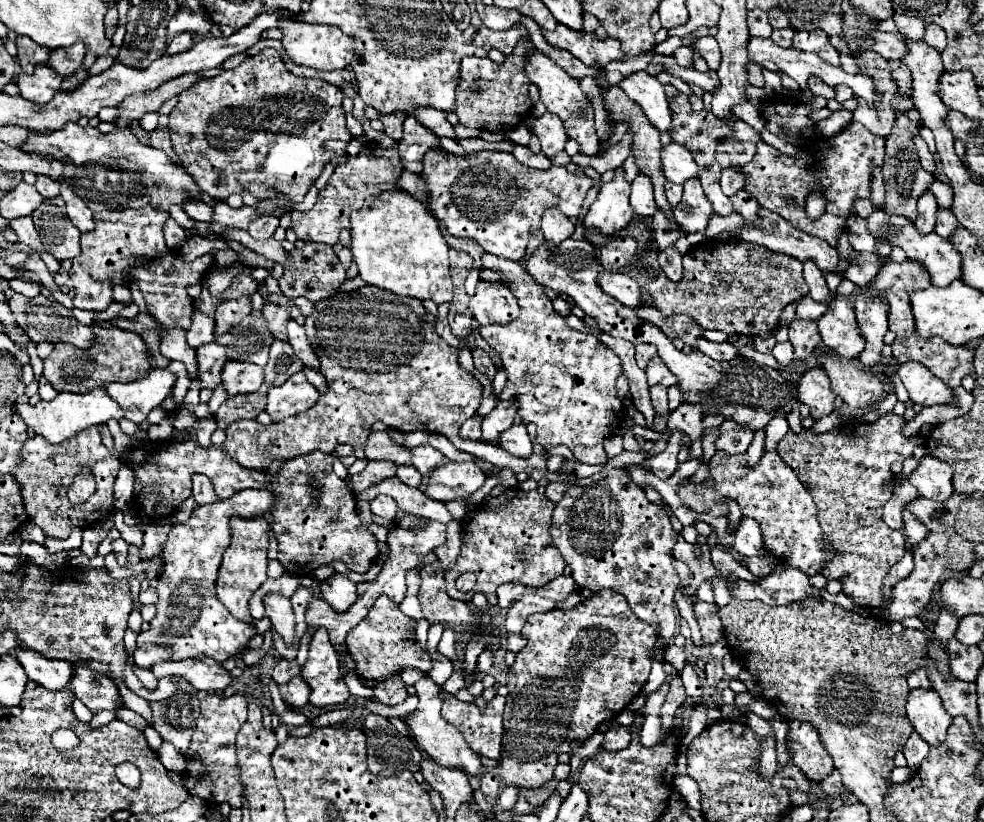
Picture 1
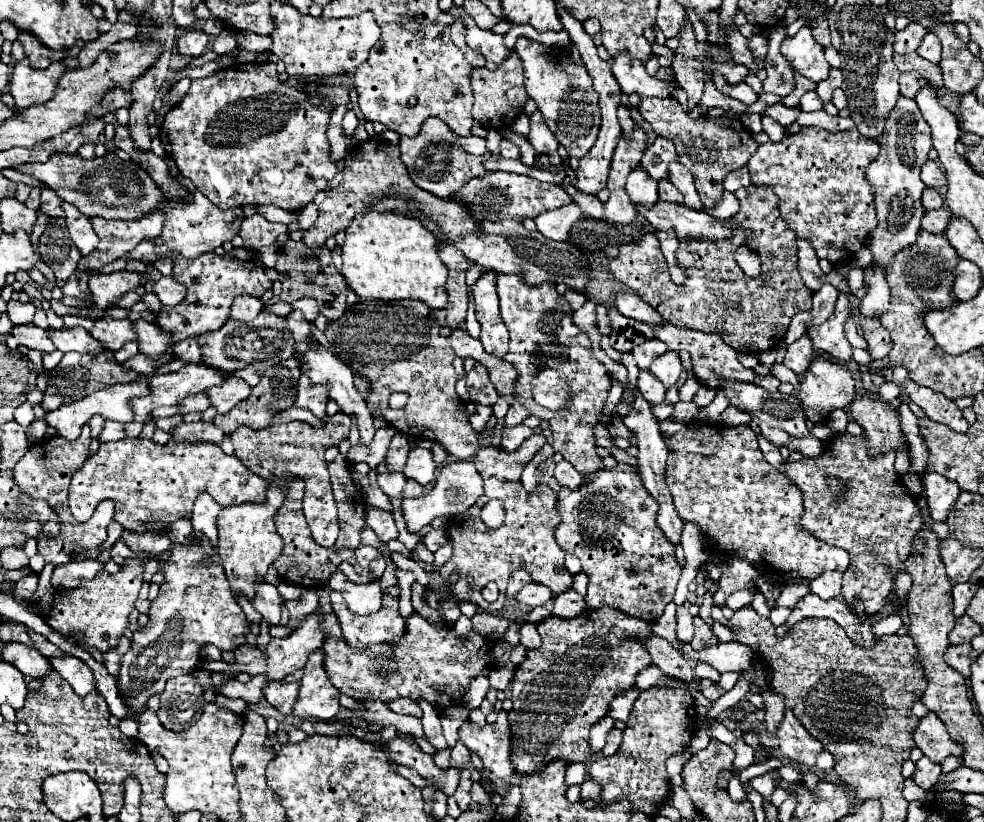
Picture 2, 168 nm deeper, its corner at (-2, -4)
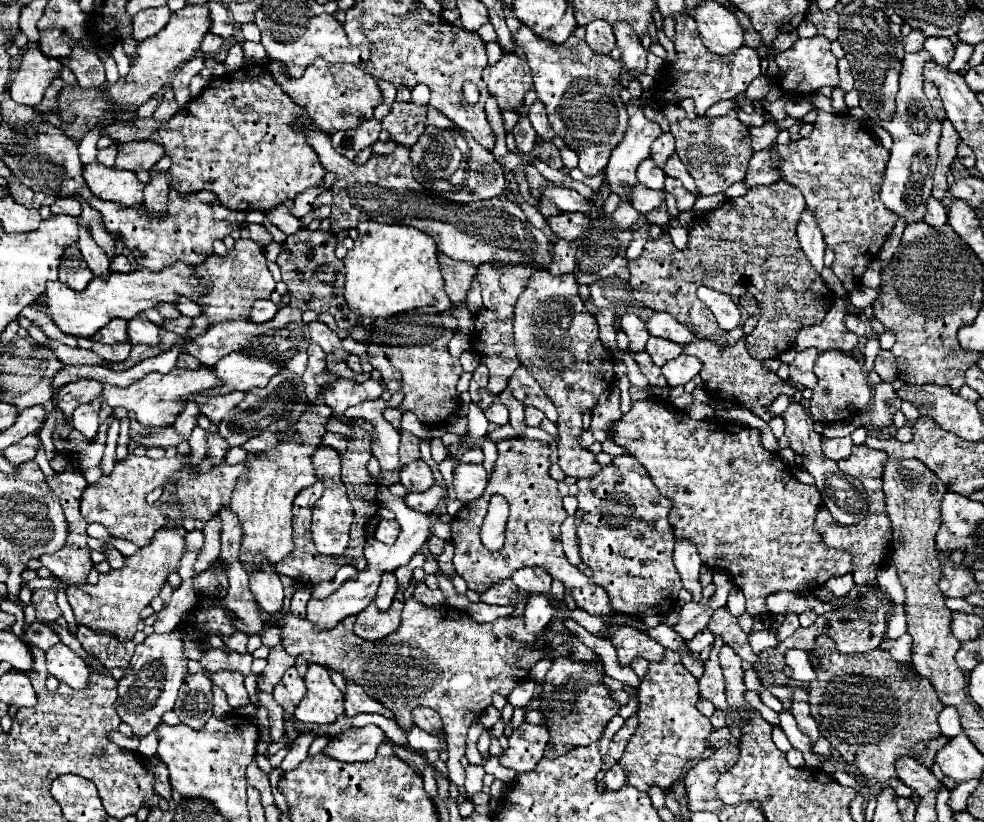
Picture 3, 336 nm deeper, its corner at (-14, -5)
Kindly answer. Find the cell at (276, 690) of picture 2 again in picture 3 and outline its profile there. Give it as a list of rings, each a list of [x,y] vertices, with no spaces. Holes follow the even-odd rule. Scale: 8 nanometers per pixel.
[[[291,666],[291,668],[283,674],[281,682],[275,686],[273,698],[275,698],[275,702],[277,702],[287,714],[293,714],[295,708],[299,706],[299,700],[303,700],[303,696],[305,696],[305,682],[303,682],[303,678],[297,674],[297,670]]]

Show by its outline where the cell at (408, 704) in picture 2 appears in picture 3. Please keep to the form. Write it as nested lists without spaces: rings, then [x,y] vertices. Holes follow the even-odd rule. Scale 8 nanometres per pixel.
[[[417,706],[417,708],[413,710],[413,722],[415,722],[419,728],[423,728],[425,732],[429,732],[429,734],[433,734],[435,730],[441,730],[441,728],[443,728],[441,718],[435,714],[435,710],[423,708],[423,706]]]

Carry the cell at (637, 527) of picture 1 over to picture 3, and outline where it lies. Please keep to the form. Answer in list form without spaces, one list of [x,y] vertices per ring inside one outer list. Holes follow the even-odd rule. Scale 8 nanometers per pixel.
[[[627,454],[617,456],[589,480],[579,480],[577,486],[579,506],[575,512],[575,526],[579,554],[593,570],[591,580],[609,594],[611,608],[637,620],[669,614],[683,588],[679,572],[671,560],[671,500],[655,488],[651,476],[647,476],[647,470],[635,460],[635,456]]]

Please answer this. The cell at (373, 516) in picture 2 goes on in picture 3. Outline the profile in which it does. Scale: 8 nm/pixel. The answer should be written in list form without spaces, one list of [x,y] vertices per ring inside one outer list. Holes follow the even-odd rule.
[[[381,520],[375,532],[375,538],[383,544],[395,544],[399,536],[399,522],[397,520]]]

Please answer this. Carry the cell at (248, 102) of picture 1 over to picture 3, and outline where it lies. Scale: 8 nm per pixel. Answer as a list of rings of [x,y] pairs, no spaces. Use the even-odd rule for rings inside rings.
[[[249,64],[249,66],[243,66],[243,68],[239,68],[237,72],[229,72],[229,74],[225,74],[225,76],[221,76],[221,78],[213,78],[211,82],[209,82],[209,86],[197,96],[197,98],[193,98],[191,102],[187,102],[171,120],[167,120],[167,122],[157,122],[157,120],[139,120],[139,122],[113,122],[113,124],[109,124],[109,126],[105,126],[103,130],[101,130],[101,136],[107,136],[107,138],[111,138],[113,142],[131,142],[131,140],[147,140],[147,138],[155,138],[157,142],[161,142],[163,146],[165,146],[165,152],[171,156],[171,160],[173,160],[173,164],[171,164],[171,168],[169,168],[169,172],[171,172],[171,178],[169,178],[169,182],[173,184],[173,186],[177,186],[181,192],[197,192],[197,190],[211,190],[211,192],[215,192],[217,194],[217,198],[219,198],[219,202],[225,206],[225,208],[229,208],[229,210],[271,210],[271,208],[275,208],[275,206],[281,206],[285,200],[295,200],[295,196],[299,194],[299,192],[303,192],[303,190],[309,190],[309,188],[321,188],[321,184],[323,184],[323,176],[327,174],[327,170],[323,168],[323,164],[319,164],[319,156],[315,156],[315,150],[311,148],[311,146],[307,146],[307,132],[311,132],[311,128],[319,128],[319,126],[315,126],[315,122],[307,116],[307,112],[303,112],[303,108],[299,108],[285,92],[283,92],[283,88],[275,82],[275,78],[271,76],[271,72],[265,68],[265,66],[261,66],[261,64]],[[299,120],[303,120],[303,128],[299,130],[299,128],[295,128],[295,122],[299,122]]]

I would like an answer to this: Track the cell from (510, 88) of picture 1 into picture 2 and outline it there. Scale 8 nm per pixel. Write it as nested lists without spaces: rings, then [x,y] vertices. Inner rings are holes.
[[[517,53],[509,55],[503,63],[499,63],[493,71],[489,69],[473,69],[471,75],[471,87],[473,87],[473,119],[483,123],[485,127],[495,129],[507,129],[515,117],[523,111],[523,103],[527,101],[527,93],[523,87],[523,65]]]

